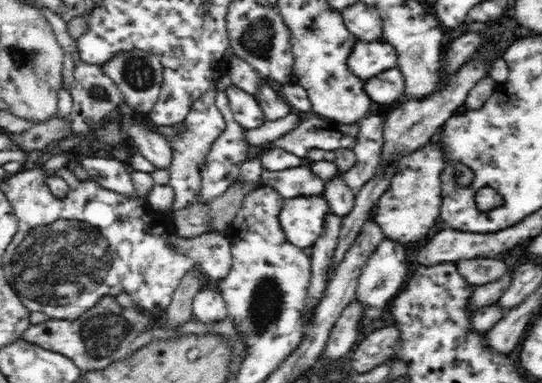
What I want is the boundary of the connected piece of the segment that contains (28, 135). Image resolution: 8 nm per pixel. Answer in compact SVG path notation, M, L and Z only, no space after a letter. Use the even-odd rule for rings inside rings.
M50 119L44 122L34 124L32 129L22 131L18 135L18 141L22 140L22 145L26 145L26 149L42 150L51 140L60 140L67 136L70 129L70 122L64 120Z

